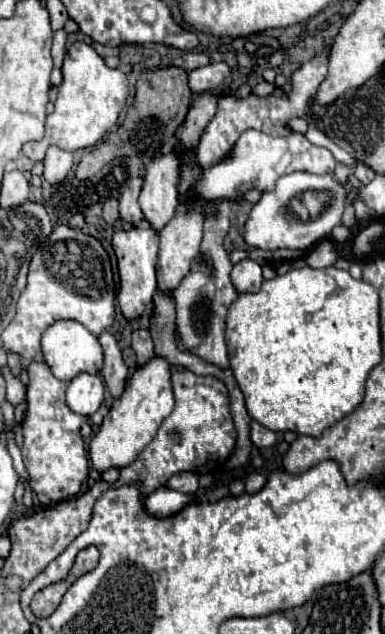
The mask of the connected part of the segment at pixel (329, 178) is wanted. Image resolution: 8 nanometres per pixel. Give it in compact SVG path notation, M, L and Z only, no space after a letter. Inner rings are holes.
M293 172L287 176L281 176L277 180L277 186L273 192L265 192L261 200L253 206L249 220L245 224L245 242L255 248L263 250L277 250L277 248L289 248L289 250L307 250L321 238L329 236L335 226L341 224L341 216L347 204L349 192L337 182L335 174L309 174L309 172ZM305 190L329 190L333 194L331 204L317 216L317 220L299 220L299 216L291 210L291 200L299 198Z

